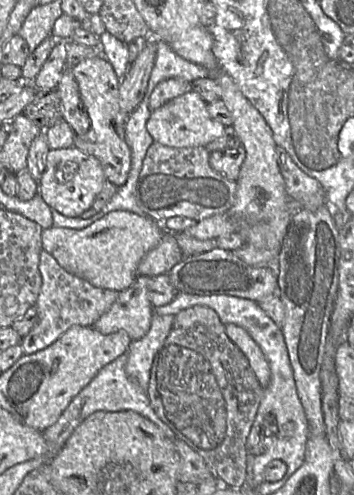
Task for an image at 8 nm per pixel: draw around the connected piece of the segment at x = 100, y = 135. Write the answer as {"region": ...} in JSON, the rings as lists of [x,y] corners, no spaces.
{"region":[[[103,55],[85,59],[69,67],[90,119],[89,130],[83,135],[74,135],[74,147],[96,157],[102,165],[106,180],[120,187],[126,182],[131,168],[131,150],[125,139],[125,127],[130,114],[125,114],[119,105],[121,80]]]}

